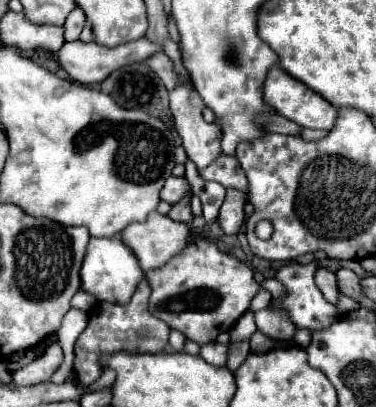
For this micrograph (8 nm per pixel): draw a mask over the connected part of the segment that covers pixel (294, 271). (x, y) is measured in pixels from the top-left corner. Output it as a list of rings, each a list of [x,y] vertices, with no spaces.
[[[290,262],[286,266],[282,266],[276,274],[276,278],[286,286],[288,296],[284,300],[272,300],[272,306],[282,306],[282,310],[286,310],[286,314],[290,314],[290,320],[296,324],[296,328],[310,328],[314,330],[322,330],[326,326],[330,326],[330,322],[334,322],[338,318],[338,312],[334,308],[334,304],[330,304],[322,292],[314,286],[314,270],[318,266],[314,262],[310,264],[298,264],[298,262]]]

